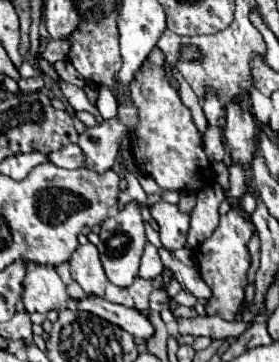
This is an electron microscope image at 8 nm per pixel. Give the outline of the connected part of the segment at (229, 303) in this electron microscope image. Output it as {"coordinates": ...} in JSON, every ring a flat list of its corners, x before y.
{"coordinates":[[230,209,230,213,220,217,220,225,216,231,198,245,194,261,200,269,202,279,212,291,212,297,206,301,204,309,206,315,218,315,224,321,234,321,238,307,244,301,244,289,248,285,248,267,250,267,250,253,248,253,248,241,252,237,252,225,240,217,236,209]]}

